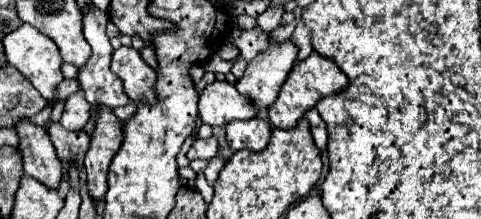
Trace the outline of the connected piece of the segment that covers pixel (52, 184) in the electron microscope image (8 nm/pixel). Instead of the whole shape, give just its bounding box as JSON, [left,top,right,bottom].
[16,118,62,188]

